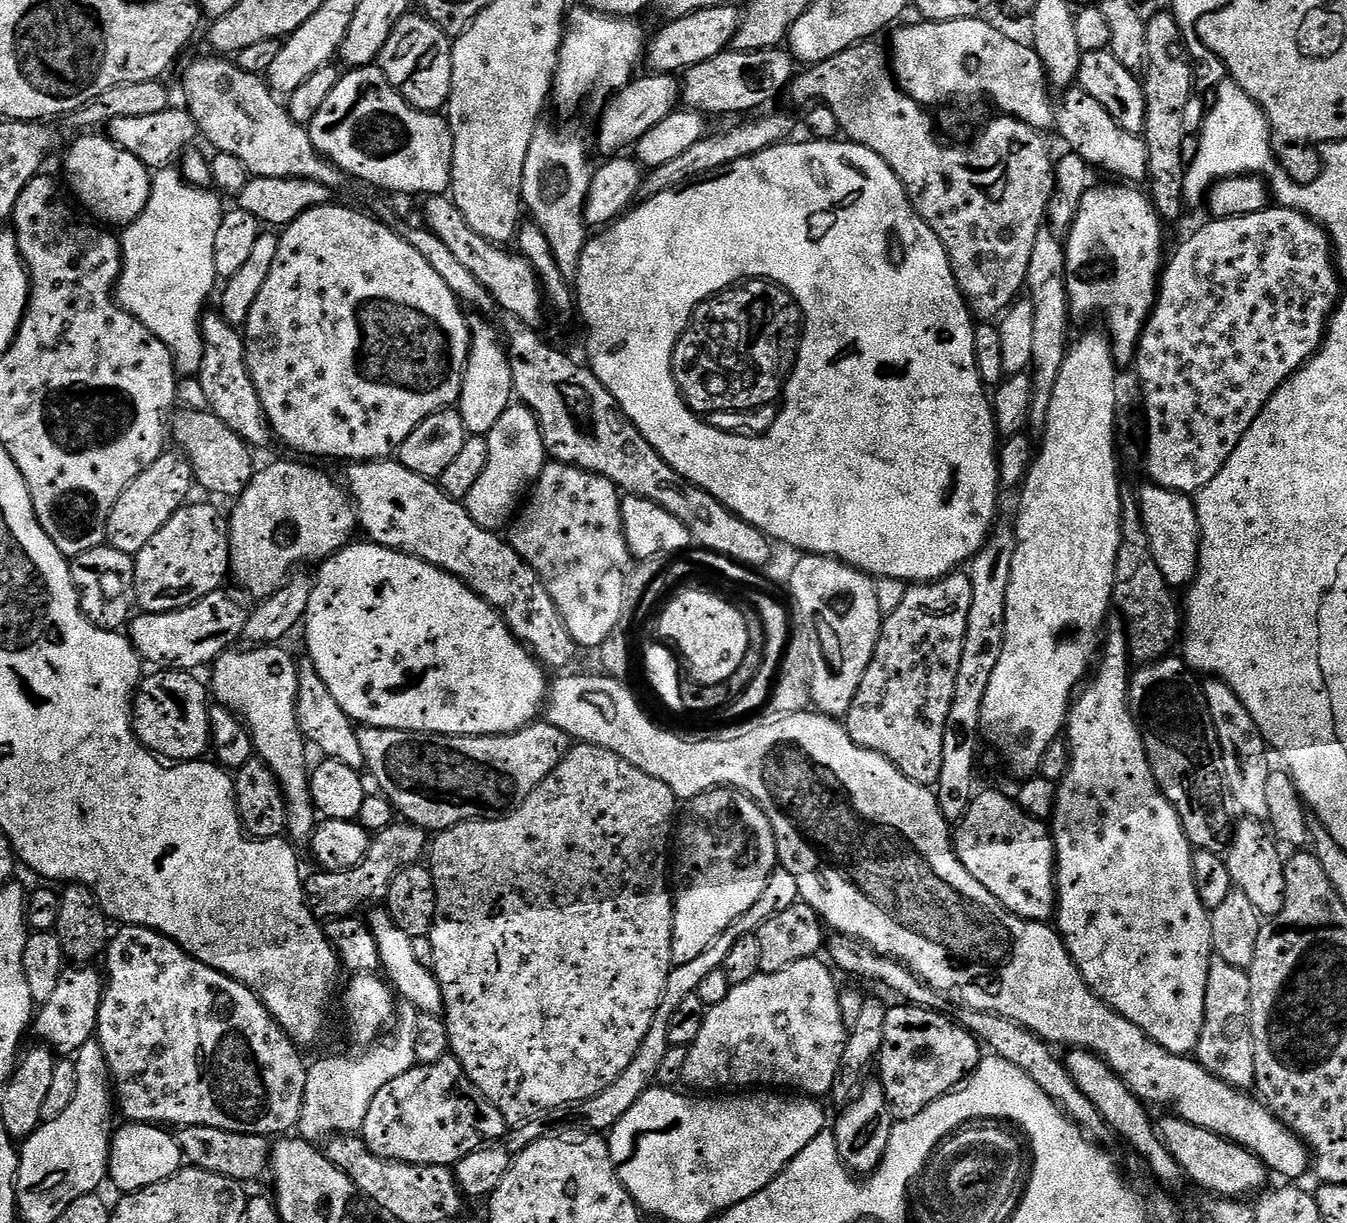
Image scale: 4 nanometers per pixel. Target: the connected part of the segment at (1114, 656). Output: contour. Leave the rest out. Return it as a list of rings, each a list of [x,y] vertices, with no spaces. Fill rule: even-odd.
[[[1123,631],[1110,632],[1107,633],[1106,639],[1103,641],[1098,663],[1095,665],[1090,679],[1083,685],[1082,691],[1073,699],[1072,706],[1068,709],[1066,743],[1070,759],[1068,770],[1064,773],[1064,779],[1059,781],[1056,790],[1056,809],[1050,821],[1052,840],[1056,843],[1056,914],[1054,924],[1064,940],[1064,944],[1068,947],[1072,960],[1078,966],[1082,978],[1096,996],[1105,1000],[1115,1012],[1122,1014],[1122,1018],[1130,1018],[1130,1022],[1134,1022],[1134,1026],[1141,1028],[1149,1038],[1156,1040],[1158,1046],[1162,1046],[1179,1056],[1187,1056],[1195,1053],[1206,1014],[1206,978],[1210,974],[1210,962],[1214,955],[1212,950],[1212,917],[1209,909],[1202,906],[1202,898],[1198,898],[1198,890],[1194,886],[1193,846],[1182,830],[1178,810],[1174,810],[1174,806],[1170,806],[1168,799],[1160,793],[1160,787],[1148,761],[1144,735],[1140,733],[1140,728],[1136,724],[1128,705],[1128,682],[1130,679],[1128,664],[1130,665],[1130,657],[1127,635]]]

